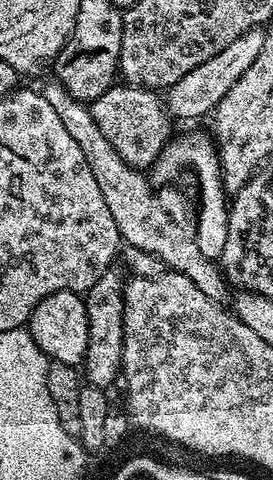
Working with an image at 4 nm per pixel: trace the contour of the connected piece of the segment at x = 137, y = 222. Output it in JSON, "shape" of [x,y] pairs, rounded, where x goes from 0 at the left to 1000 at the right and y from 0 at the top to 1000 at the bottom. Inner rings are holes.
{"shape":[[[179,169],[165,181],[154,181],[154,196],[168,202],[168,210],[183,210],[198,235],[212,235],[227,263],[253,273],[256,285],[271,285],[271,294],[300,308],[300,319],[315,319],[330,360],[344,360],[344,371],[359,377],[359,394],[374,400],[374,413],[418,452],[418,469],[432,469],[443,500],[458,508],[498,513],[586,538],[612,563],[648,565],[696,577],[696,585],[711,585],[711,594],[725,594],[725,602],[740,602],[755,619],[795,627],[821,627],[821,621],[832,625],[842,598],[824,583],[817,563],[780,542],[740,535],[729,504],[707,492],[700,498],[601,442],[597,427],[571,417],[575,400],[546,367],[509,348],[462,344],[451,327],[403,302],[403,294],[374,285],[374,273],[359,269],[333,229],[282,206],[264,206],[256,194],[242,194],[242,185],[201,169]]]}

